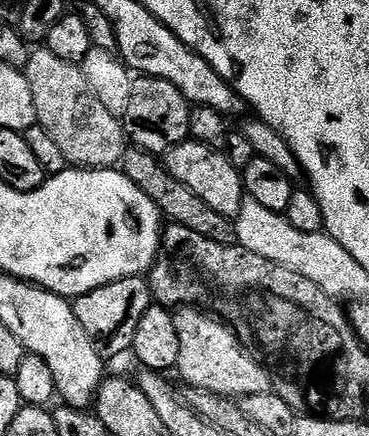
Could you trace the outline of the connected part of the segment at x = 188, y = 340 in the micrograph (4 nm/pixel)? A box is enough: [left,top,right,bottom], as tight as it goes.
[174,306,273,398]

